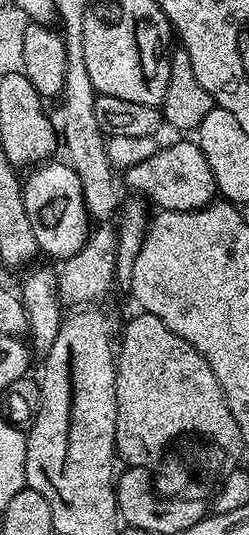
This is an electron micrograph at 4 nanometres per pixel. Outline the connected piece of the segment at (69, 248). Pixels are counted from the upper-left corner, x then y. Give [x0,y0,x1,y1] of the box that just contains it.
[21,159,91,263]

